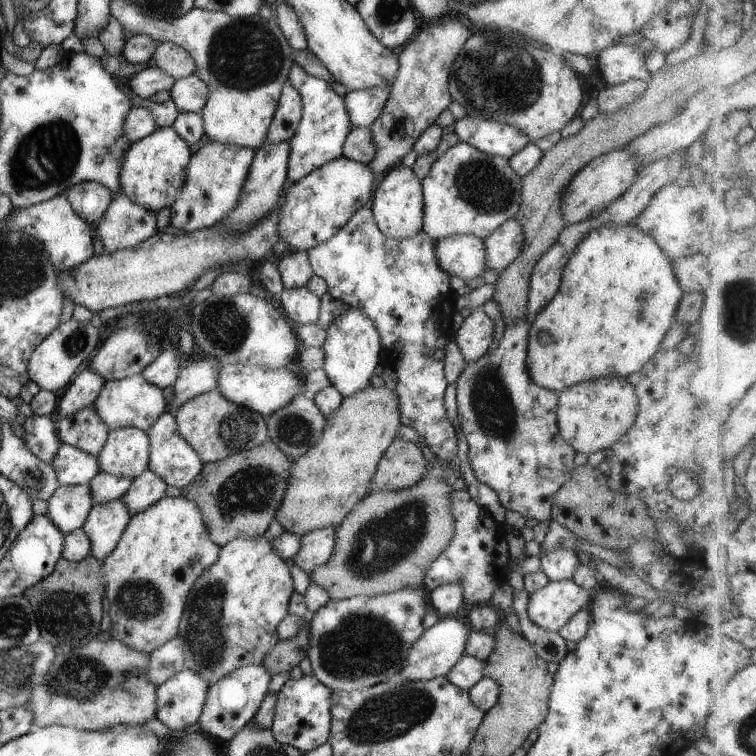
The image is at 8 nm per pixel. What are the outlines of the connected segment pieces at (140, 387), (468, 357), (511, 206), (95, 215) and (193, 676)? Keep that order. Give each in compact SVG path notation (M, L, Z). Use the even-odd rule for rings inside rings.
M138 373L122 380L105 382L93 405L98 416L110 426L110 431L122 427L136 427L146 432L166 410L166 398L163 388L150 384Z
M475 309L469 315L465 316L464 323L455 338L466 363L476 361L489 352L495 329L494 322L482 309Z
M458 141L456 146L448 148L439 155L432 164L428 176L421 182L424 198L422 231L435 241L456 234L473 235L480 239L488 238L498 226L518 213L522 203L521 178L512 170L509 159L480 152L473 146Z
M80 182L64 193L74 212L90 225L102 218L113 198L112 192L98 182Z
M180 670L157 686L155 718L180 733L198 727L208 688L208 682L198 672Z

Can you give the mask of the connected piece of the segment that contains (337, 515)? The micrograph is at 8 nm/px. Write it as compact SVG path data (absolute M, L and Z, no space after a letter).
M370 385L348 398L343 398L338 410L327 416L326 428L316 446L295 460L290 470L286 494L274 518L285 531L301 537L316 529L340 526L346 515L370 492L369 486L380 458L391 446L401 425L398 394L388 386Z

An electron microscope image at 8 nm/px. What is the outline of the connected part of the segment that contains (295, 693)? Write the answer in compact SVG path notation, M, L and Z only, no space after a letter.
M314 675L300 679L288 678L278 693L274 722L271 729L280 744L290 744L307 753L329 740L331 727L332 689L322 684Z

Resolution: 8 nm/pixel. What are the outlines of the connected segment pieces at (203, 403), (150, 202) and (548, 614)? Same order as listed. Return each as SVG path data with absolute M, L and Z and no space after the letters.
M218 388L184 402L174 415L178 423L178 432L196 449L196 454L203 463L219 461L237 452L252 450L268 438L264 416L250 408L230 402Z
M174 127L156 128L136 142L131 143L128 152L124 154L120 184L122 192L134 204L152 212L172 206L180 197L187 178L187 167L192 158L190 145L186 144Z
M563 580L562 582L549 582L546 586L533 592L528 600L528 618L538 626L548 630L548 632L558 632L566 622L572 618L575 612L582 607L588 608L590 600L592 600L593 591L580 588L574 580Z

